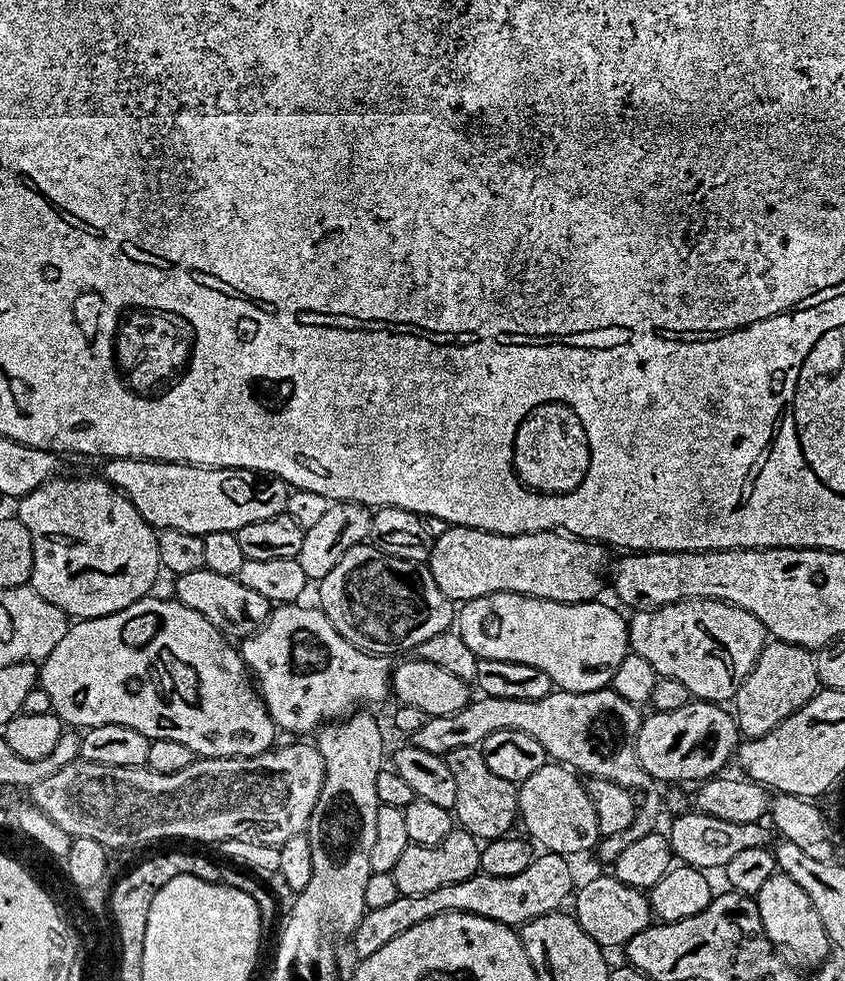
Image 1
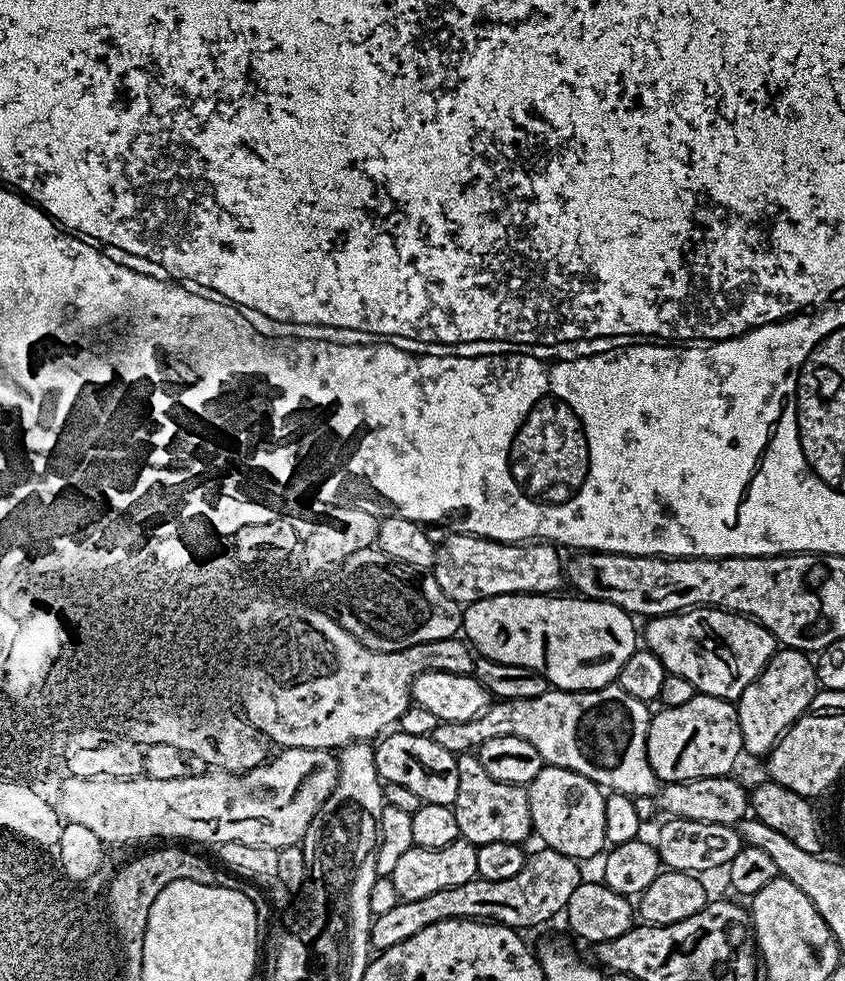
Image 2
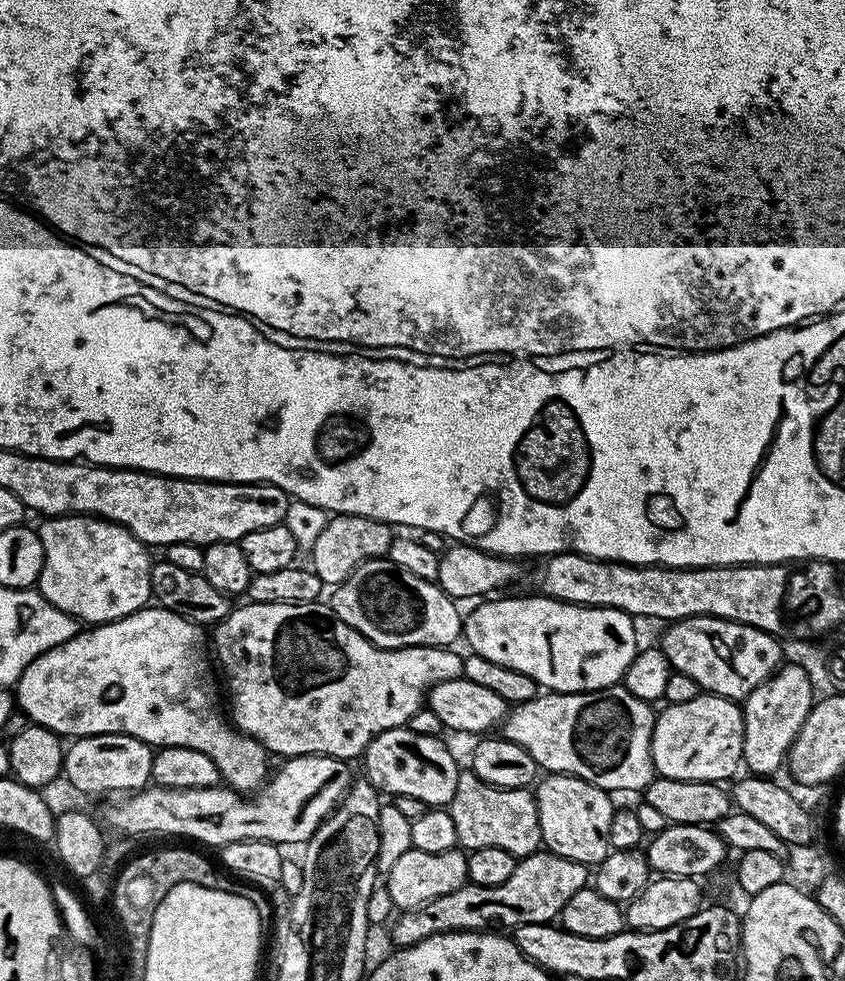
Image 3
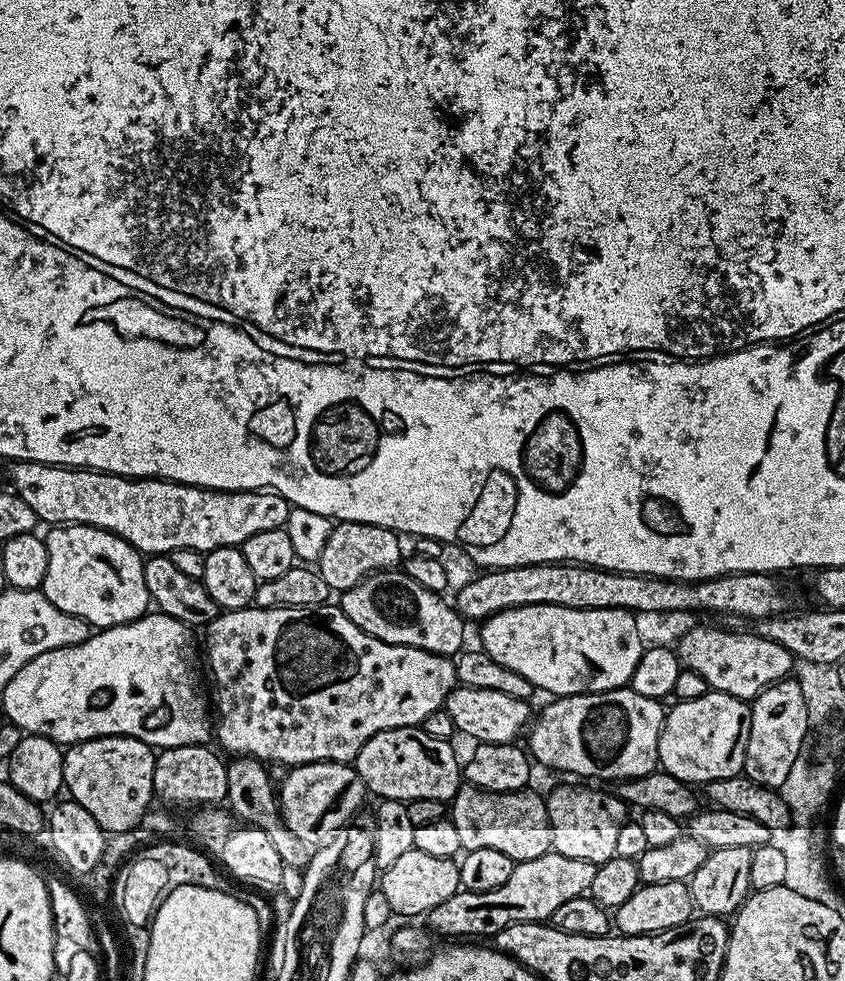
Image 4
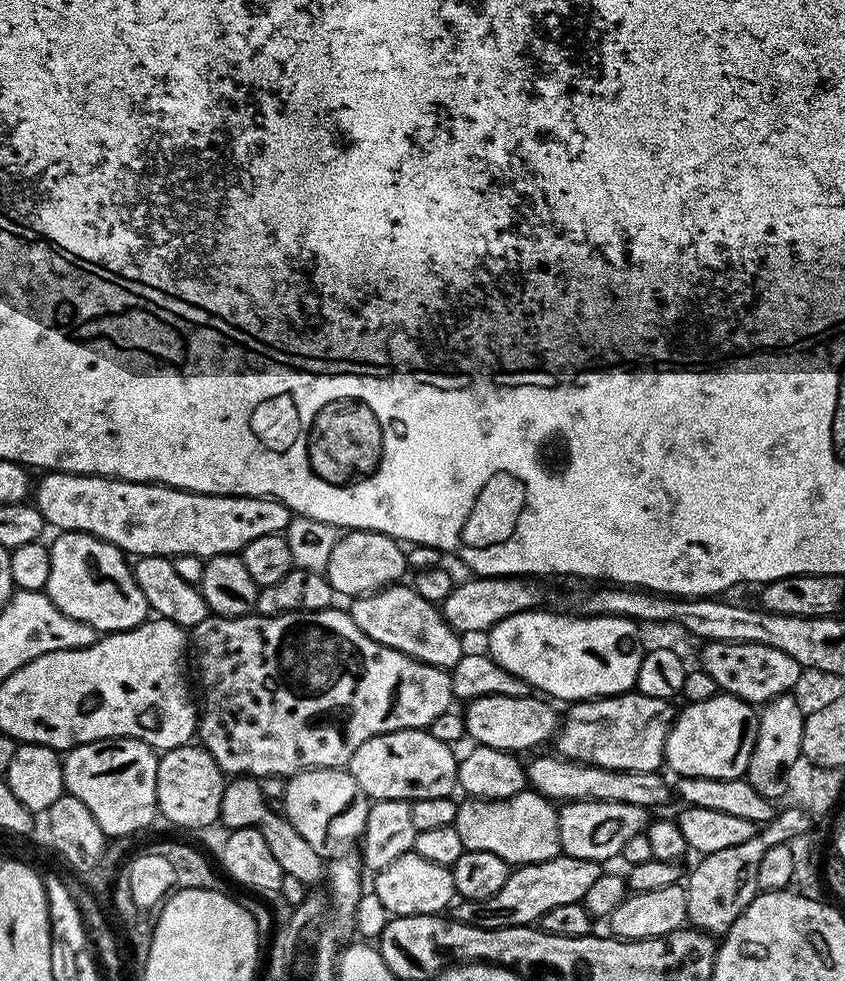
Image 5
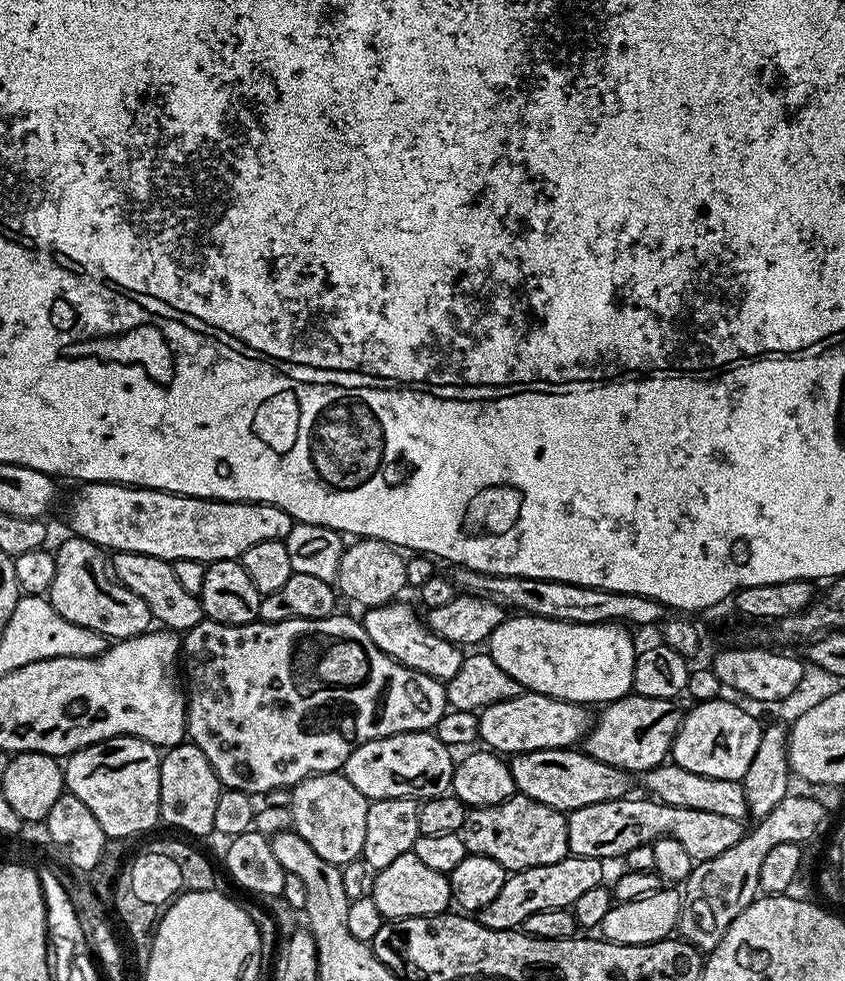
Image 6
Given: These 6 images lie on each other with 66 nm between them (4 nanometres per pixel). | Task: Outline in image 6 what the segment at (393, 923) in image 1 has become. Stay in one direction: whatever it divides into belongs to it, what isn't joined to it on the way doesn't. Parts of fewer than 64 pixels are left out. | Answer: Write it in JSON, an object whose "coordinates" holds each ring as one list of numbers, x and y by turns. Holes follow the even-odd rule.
{"coordinates":[[569,854,553,864,513,872,500,893,478,913,480,924,494,930,519,929,526,922,526,918,530,918,530,914,538,914,551,908,571,909,581,894,587,894,589,890,599,888,605,883,604,868,605,861,598,858]]}

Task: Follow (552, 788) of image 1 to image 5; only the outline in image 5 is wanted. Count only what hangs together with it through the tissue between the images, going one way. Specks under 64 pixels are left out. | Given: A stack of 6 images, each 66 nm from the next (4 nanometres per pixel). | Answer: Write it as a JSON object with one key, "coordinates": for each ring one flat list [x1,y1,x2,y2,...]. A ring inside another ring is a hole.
{"coordinates":[[569,800,558,808,558,838,560,851,570,858,605,862,623,853,630,838,641,835,650,823,649,809,626,806,626,802,594,802]]}

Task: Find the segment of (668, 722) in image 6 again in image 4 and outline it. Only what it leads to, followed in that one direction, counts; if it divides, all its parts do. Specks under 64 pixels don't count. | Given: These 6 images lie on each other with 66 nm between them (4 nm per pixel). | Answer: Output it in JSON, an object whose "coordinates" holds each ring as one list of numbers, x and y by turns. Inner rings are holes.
{"coordinates":[[631,686,605,692,583,692,577,696,557,696,549,701,541,712,535,713,526,732,526,748,537,765,545,764,548,768,557,768,572,776,589,776,592,780,611,782,642,778,657,771,660,758,658,738,666,715,665,705,661,701,646,698]]}

